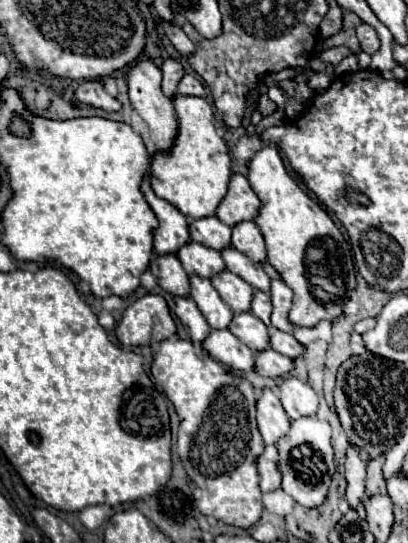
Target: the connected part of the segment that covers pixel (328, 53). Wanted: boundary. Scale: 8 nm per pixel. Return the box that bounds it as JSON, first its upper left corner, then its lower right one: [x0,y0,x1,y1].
[320,47,352,65]

